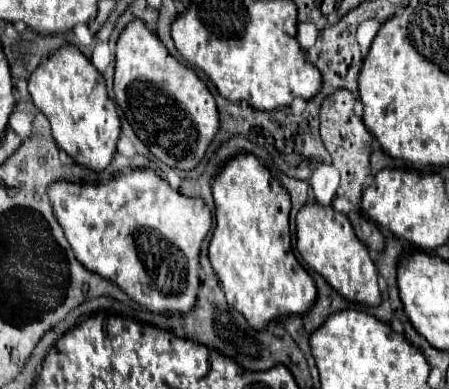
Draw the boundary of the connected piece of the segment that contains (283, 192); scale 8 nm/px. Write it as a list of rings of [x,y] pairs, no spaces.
[[[239,153],[211,179],[217,227],[209,243],[209,261],[221,281],[227,303],[245,315],[253,329],[265,329],[283,315],[305,313],[315,301],[315,283],[295,259],[289,235],[289,193],[253,155]]]

